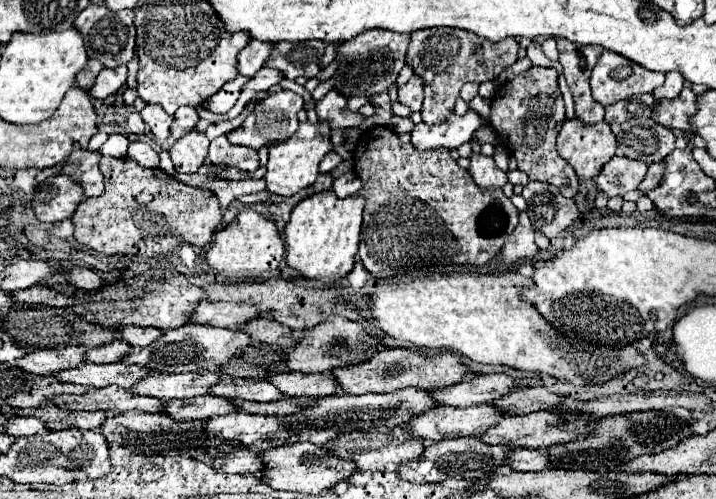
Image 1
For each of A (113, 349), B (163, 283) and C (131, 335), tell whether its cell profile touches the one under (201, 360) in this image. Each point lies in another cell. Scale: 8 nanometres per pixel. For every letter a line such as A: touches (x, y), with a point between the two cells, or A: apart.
A: touches (129, 354)
B: touches (176, 327)
C: touches (150, 343)

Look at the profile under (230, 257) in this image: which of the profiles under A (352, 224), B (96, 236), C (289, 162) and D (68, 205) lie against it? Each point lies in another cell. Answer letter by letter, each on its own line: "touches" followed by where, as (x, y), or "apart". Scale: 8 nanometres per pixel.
A: touches (284, 240)
B: touches (212, 235)
C: apart
D: apart

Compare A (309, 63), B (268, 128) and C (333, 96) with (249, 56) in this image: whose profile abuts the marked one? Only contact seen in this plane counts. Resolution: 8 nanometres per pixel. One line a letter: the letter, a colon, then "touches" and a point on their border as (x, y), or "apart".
A: touches (270, 55)
B: apart
C: apart

